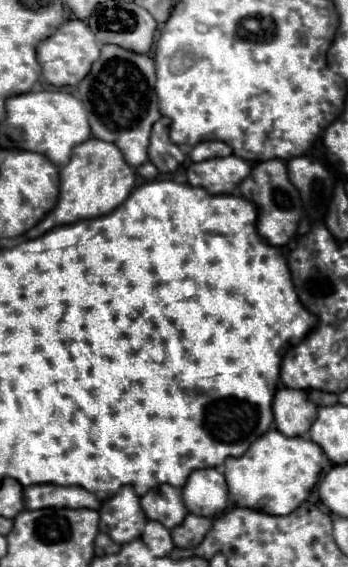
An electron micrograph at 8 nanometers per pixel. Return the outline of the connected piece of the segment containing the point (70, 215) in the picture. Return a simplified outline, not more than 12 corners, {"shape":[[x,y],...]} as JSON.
{"shape":[[89,138],[61,170],[57,206],[25,238],[105,216],[135,170],[111,142]]}

